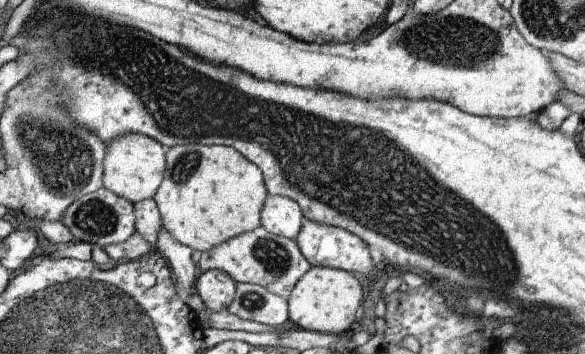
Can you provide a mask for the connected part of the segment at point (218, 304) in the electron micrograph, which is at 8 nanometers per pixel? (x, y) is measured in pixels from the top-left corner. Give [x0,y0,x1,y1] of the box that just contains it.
[194,269,237,312]

